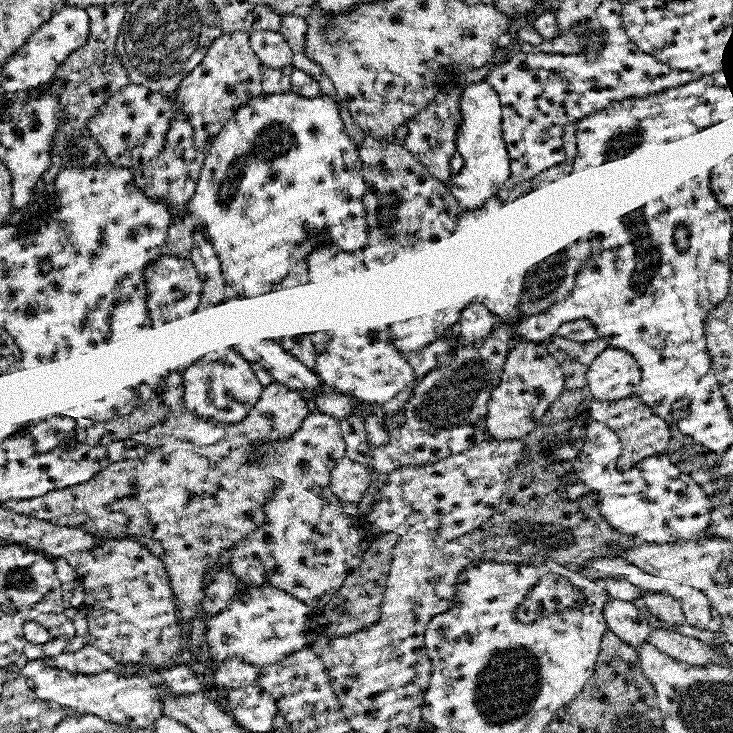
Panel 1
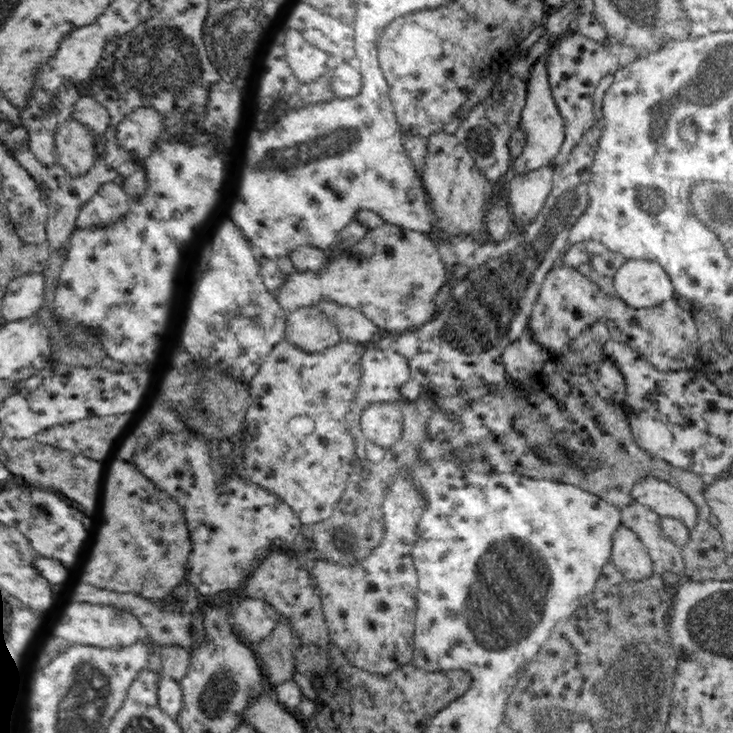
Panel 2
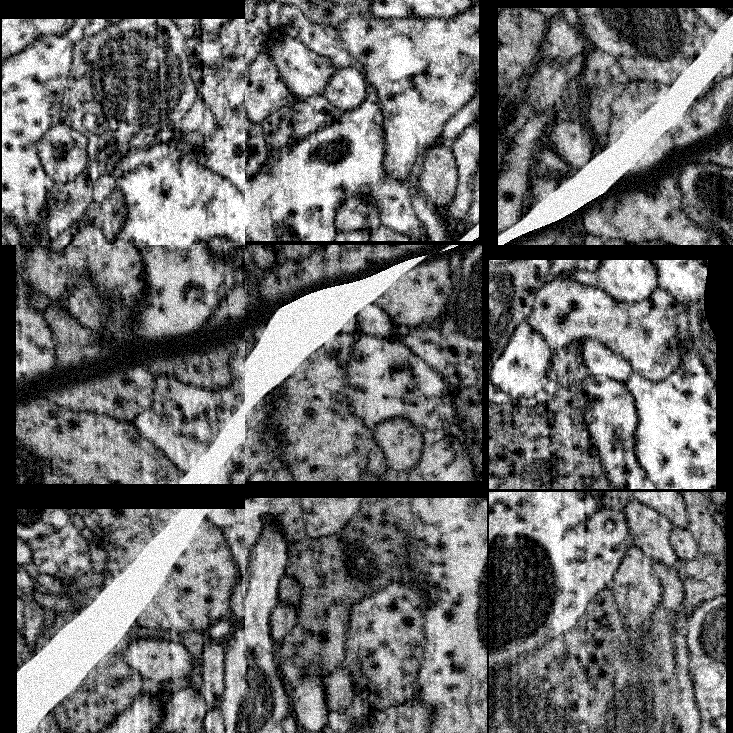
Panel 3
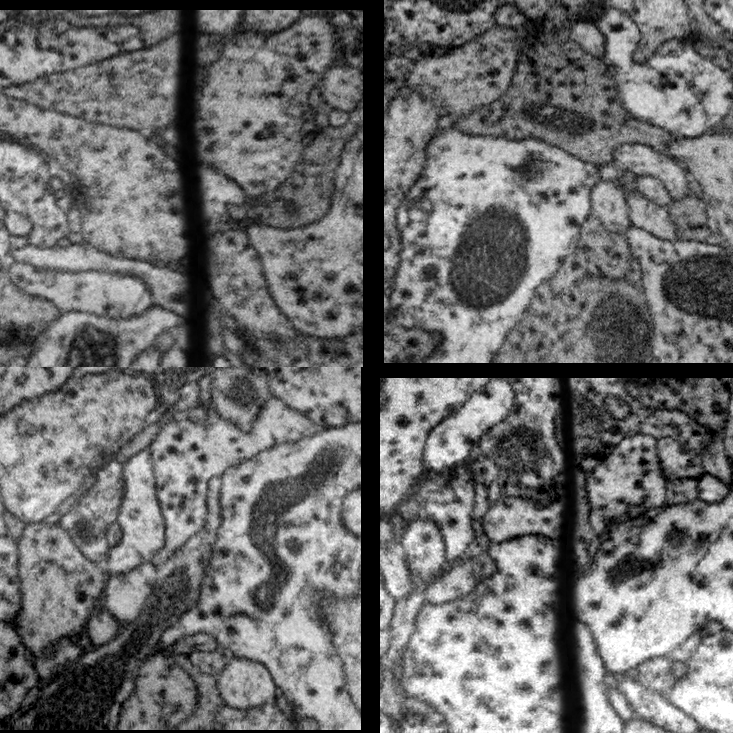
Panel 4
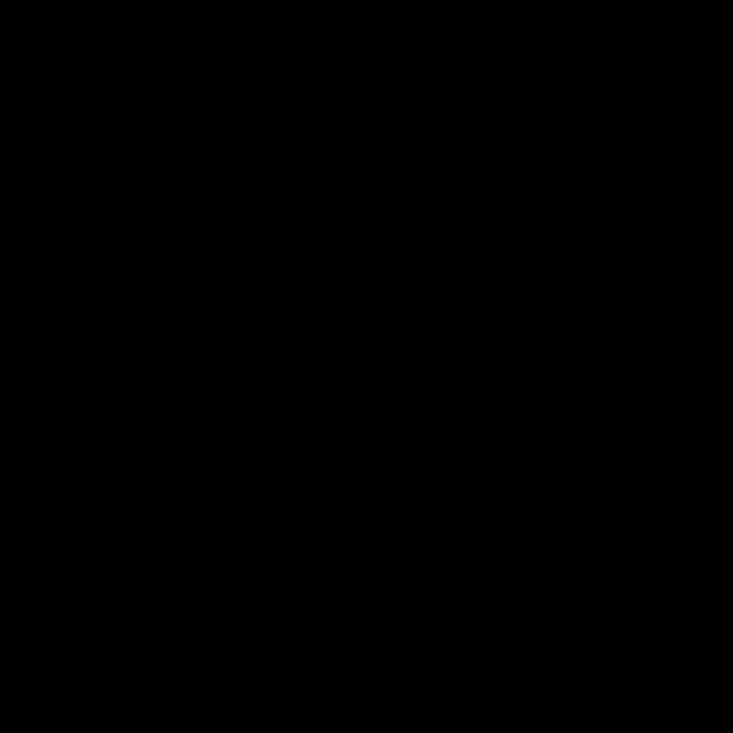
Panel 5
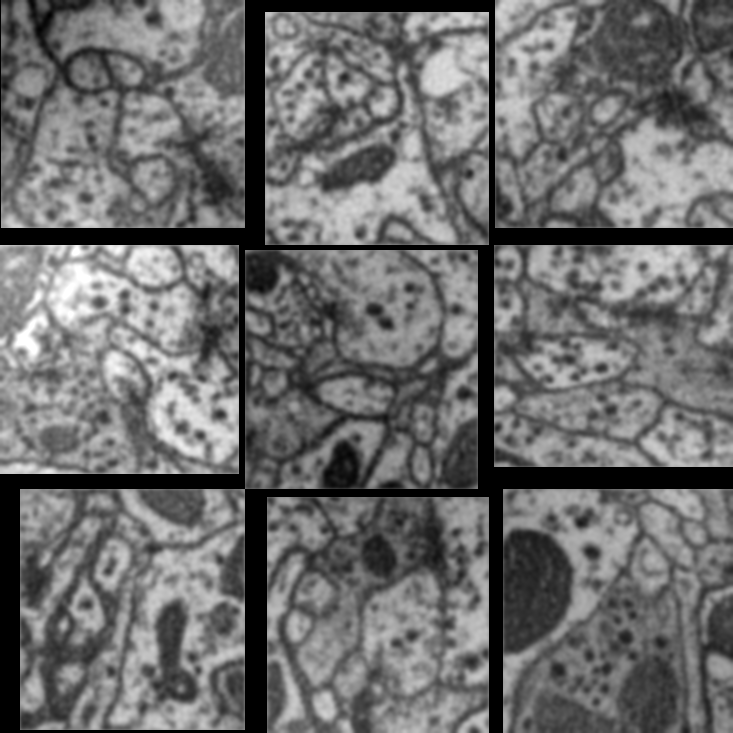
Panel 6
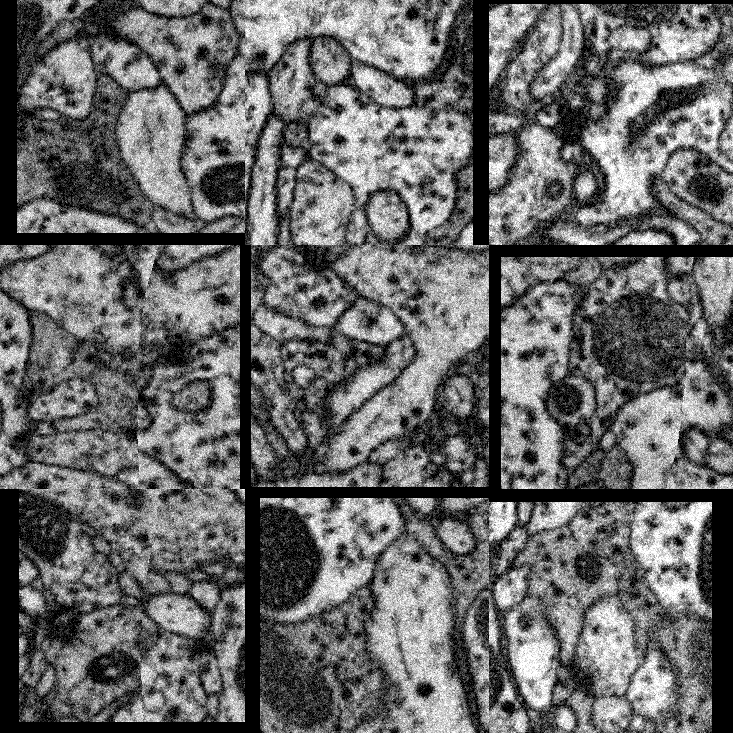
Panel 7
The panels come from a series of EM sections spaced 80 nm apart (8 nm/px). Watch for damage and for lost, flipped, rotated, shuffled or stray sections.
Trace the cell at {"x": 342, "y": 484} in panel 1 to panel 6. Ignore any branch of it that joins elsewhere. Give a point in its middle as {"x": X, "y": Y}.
{"x": 154, "y": 177}

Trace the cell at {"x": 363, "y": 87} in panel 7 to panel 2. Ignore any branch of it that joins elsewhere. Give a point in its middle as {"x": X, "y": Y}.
{"x": 357, "y": 329}

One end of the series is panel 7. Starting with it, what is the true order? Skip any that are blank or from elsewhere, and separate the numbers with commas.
7, 3, 6, 2, 4, 1

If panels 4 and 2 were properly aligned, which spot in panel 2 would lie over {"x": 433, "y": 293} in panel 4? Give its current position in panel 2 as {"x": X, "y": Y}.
{"x": 454, "y": 633}

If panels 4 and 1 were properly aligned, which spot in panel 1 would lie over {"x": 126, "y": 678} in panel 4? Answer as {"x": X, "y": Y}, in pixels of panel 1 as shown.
{"x": 499, "y": 368}

